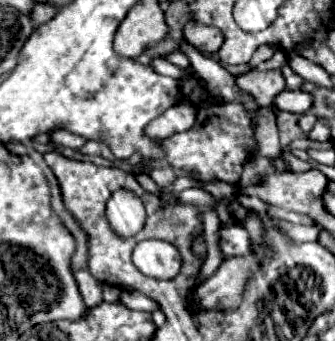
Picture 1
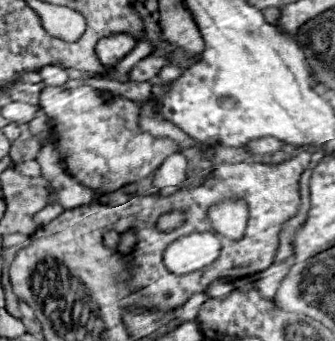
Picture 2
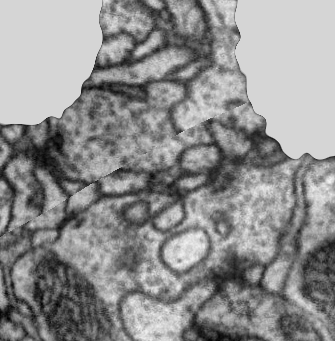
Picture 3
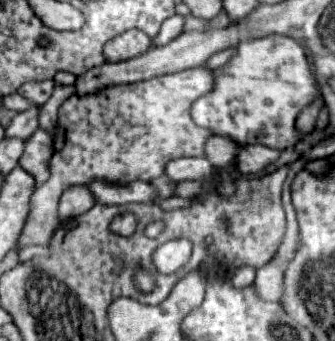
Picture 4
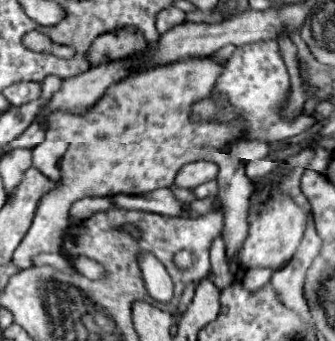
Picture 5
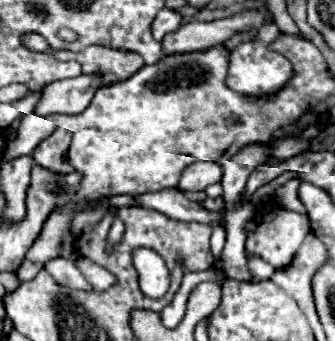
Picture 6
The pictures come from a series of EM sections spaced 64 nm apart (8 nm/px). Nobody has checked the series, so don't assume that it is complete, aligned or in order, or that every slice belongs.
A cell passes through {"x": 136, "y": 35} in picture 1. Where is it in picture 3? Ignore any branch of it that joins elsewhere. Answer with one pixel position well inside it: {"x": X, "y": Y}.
{"x": 190, "y": 20}

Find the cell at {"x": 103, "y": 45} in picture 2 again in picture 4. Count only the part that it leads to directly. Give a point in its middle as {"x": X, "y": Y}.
{"x": 125, "y": 48}

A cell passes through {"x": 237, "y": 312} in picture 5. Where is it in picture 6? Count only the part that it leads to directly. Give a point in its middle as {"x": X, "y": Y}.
{"x": 250, "y": 315}

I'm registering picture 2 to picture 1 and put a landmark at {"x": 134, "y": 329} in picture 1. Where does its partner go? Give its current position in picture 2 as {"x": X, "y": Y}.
{"x": 216, "y": 319}

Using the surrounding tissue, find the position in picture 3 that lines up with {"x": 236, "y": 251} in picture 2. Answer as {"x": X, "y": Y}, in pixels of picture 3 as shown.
{"x": 229, "y": 250}

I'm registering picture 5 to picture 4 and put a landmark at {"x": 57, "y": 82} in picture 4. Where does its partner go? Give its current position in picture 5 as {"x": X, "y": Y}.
{"x": 47, "y": 81}

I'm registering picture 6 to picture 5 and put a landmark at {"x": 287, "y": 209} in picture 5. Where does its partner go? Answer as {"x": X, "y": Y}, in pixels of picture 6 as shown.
{"x": 286, "y": 215}

